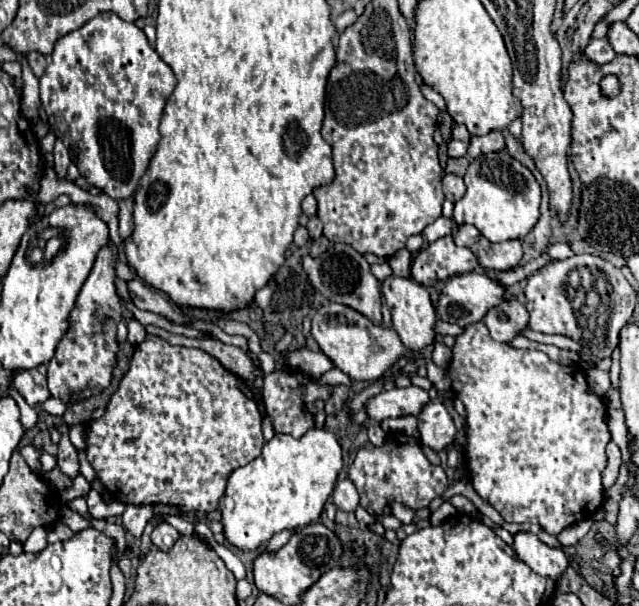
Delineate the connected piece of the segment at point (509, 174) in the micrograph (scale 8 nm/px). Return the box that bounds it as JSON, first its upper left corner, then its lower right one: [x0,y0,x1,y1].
[453,151,541,243]

